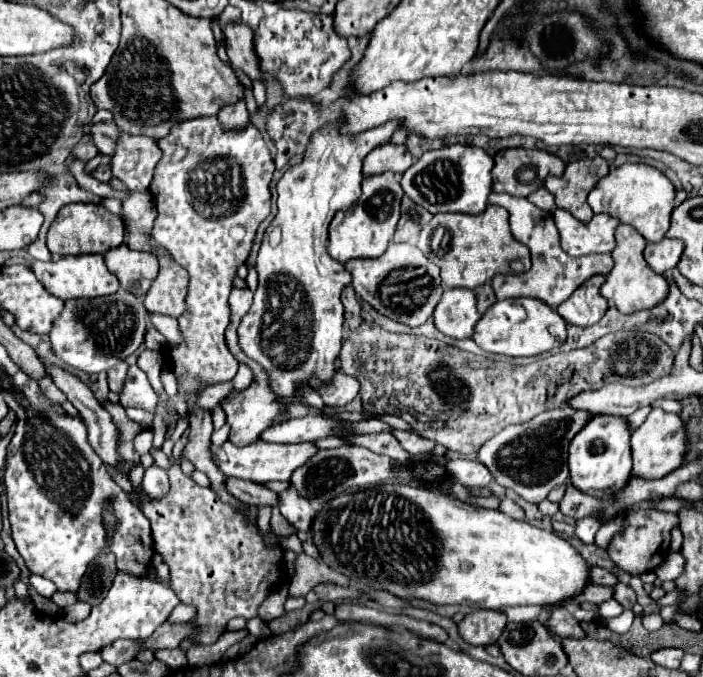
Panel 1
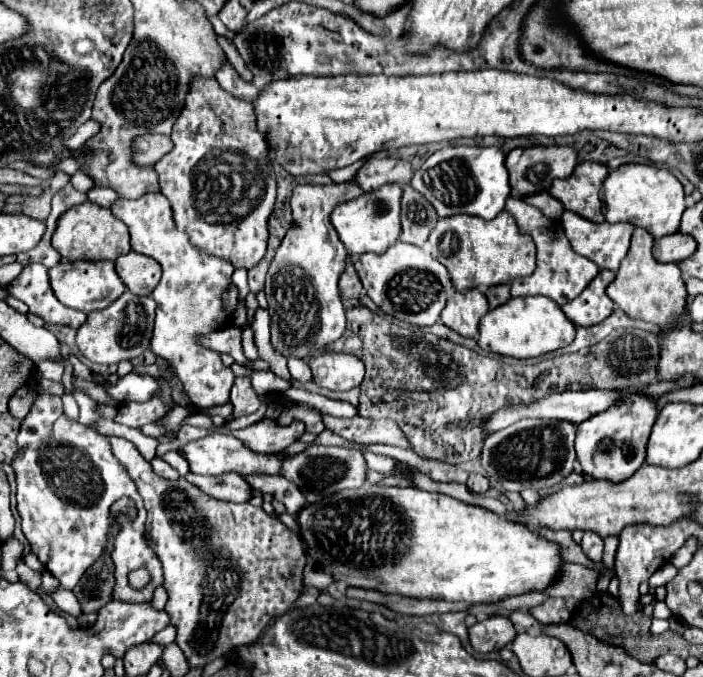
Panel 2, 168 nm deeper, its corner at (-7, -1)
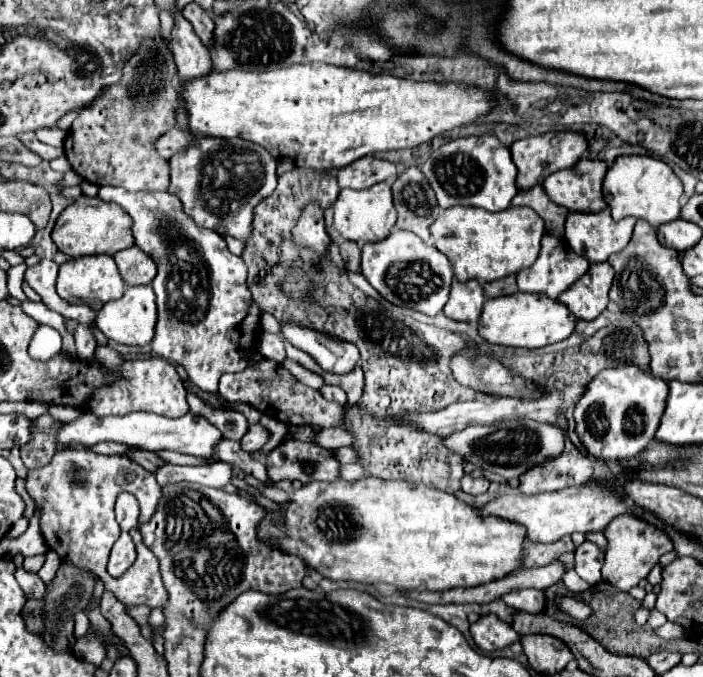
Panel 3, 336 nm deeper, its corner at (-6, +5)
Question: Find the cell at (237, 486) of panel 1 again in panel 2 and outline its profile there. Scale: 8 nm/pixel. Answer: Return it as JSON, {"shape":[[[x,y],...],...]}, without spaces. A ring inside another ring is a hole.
{"shape":[[[187,474],[185,476],[191,484],[199,486],[205,494],[225,500],[225,502],[247,502],[251,498],[251,486],[245,482],[243,476],[239,474],[219,474],[219,476],[197,476],[197,474]]]}

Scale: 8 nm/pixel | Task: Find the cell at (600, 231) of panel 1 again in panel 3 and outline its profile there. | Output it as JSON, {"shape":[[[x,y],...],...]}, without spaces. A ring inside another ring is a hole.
{"shape":[[[604,208],[602,212],[596,214],[584,214],[584,212],[568,212],[566,218],[566,230],[564,230],[564,238],[570,244],[570,248],[588,258],[590,262],[606,262],[610,254],[620,252],[622,248],[626,248],[626,244],[632,238],[632,230],[634,230],[636,218],[624,218],[620,222],[612,220],[610,216],[610,208]]]}

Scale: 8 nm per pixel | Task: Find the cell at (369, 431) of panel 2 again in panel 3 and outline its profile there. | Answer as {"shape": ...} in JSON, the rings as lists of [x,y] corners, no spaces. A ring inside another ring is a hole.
{"shape":[[[260,360],[258,364],[236,372],[236,374],[224,374],[220,380],[220,396],[228,402],[246,402],[254,406],[258,412],[290,424],[290,426],[310,426],[320,424],[322,428],[342,428],[348,430],[344,424],[344,406],[336,402],[328,402],[320,396],[318,390],[308,388],[300,384],[288,370],[284,370],[280,364],[272,360]]]}

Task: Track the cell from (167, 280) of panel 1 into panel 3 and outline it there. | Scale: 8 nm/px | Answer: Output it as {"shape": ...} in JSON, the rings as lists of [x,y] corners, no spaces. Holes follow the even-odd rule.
{"shape":[[[100,186],[98,196],[100,196],[102,200],[106,200],[106,202],[116,202],[118,206],[122,206],[122,208],[130,214],[130,218],[132,218],[132,222],[134,222],[134,240],[136,240],[136,246],[138,246],[140,250],[144,250],[148,256],[152,256],[154,262],[158,264],[158,274],[156,274],[156,278],[152,280],[152,288],[154,288],[154,294],[156,294],[156,306],[158,306],[156,334],[154,334],[154,340],[152,340],[152,344],[150,344],[150,346],[152,346],[152,352],[158,354],[158,356],[164,358],[164,360],[182,364],[182,366],[186,368],[190,380],[192,380],[200,390],[204,390],[204,392],[218,392],[218,380],[220,380],[222,374],[232,372],[232,370],[242,372],[242,370],[248,366],[246,360],[244,360],[246,354],[242,352],[242,344],[250,344],[250,350],[256,350],[256,340],[258,340],[258,320],[260,320],[260,312],[262,312],[262,310],[258,308],[258,304],[254,304],[254,300],[252,300],[252,296],[250,296],[250,290],[248,290],[248,286],[246,286],[246,264],[244,264],[244,260],[242,260],[240,256],[234,256],[234,254],[228,250],[226,240],[224,240],[220,234],[210,232],[210,230],[206,230],[206,228],[198,228],[198,226],[194,224],[194,220],[190,220],[190,216],[184,214],[180,200],[178,200],[174,194],[170,194],[170,192],[126,192],[126,190],[116,188],[116,186]]]}

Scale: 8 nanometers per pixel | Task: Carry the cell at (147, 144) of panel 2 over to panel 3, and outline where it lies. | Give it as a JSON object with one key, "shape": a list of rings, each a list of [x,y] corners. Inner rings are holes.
{"shape":[[[172,128],[170,132],[162,134],[162,136],[154,142],[154,148],[156,148],[158,156],[162,156],[164,160],[168,160],[172,154],[176,154],[178,150],[182,150],[182,148],[188,146],[188,144],[190,144],[188,132],[178,130],[178,128]]]}

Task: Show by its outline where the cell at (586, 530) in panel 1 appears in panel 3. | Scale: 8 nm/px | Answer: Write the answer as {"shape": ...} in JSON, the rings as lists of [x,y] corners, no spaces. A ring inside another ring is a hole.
{"shape":[[[584,540],[578,548],[576,548],[576,564],[574,570],[578,572],[578,576],[582,580],[586,580],[588,584],[596,584],[602,580],[600,576],[600,568],[602,568],[602,556],[604,552],[590,540]]]}

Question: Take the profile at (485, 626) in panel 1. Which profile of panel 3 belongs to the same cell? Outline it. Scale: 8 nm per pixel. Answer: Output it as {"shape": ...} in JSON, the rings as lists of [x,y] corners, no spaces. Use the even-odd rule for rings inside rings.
{"shape":[[[496,614],[480,616],[478,622],[474,622],[470,626],[470,634],[472,634],[472,640],[476,642],[476,646],[484,652],[502,650],[502,648],[514,644],[516,640],[520,640],[520,634],[514,632],[512,624],[500,620]]]}

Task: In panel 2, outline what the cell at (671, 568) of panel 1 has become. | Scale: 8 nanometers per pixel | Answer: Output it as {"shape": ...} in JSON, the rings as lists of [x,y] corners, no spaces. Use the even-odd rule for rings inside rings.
{"shape":[[[667,562],[667,566],[659,568],[659,570],[649,578],[649,586],[651,586],[651,588],[665,586],[665,584],[675,576],[675,574],[677,574],[677,568],[675,568],[671,562]]]}

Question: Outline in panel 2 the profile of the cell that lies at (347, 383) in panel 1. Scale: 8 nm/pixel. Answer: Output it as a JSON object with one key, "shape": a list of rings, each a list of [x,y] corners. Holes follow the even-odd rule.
{"shape":[[[319,352],[307,358],[313,380],[329,390],[349,390],[363,382],[365,366],[359,358],[343,352]]]}

